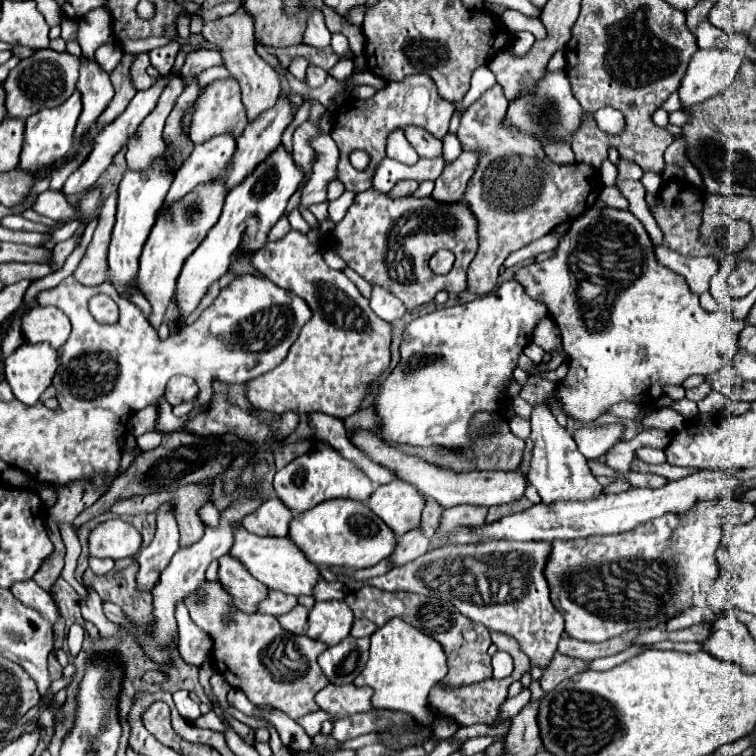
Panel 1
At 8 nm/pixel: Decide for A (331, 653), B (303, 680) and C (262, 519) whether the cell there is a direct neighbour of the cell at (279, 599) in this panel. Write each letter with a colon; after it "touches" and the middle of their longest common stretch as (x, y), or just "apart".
A: apart
B: touches (267, 614)
C: apart

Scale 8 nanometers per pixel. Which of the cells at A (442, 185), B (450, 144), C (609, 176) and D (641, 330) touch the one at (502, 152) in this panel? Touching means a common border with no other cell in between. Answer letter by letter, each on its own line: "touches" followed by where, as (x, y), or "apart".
A: touches (472, 172)
B: touches (459, 141)
C: touches (601, 177)
D: touches (579, 215)

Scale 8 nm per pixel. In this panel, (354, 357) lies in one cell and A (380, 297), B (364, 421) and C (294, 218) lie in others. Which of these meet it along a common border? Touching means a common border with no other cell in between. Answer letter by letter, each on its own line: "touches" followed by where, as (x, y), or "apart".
A: touches (376, 314)
B: touches (351, 415)
C: touches (299, 231)

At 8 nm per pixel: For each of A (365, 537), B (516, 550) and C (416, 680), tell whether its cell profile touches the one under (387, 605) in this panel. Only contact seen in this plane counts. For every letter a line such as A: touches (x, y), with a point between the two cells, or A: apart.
A: apart
B: touches (435, 598)
C: touches (425, 634)

